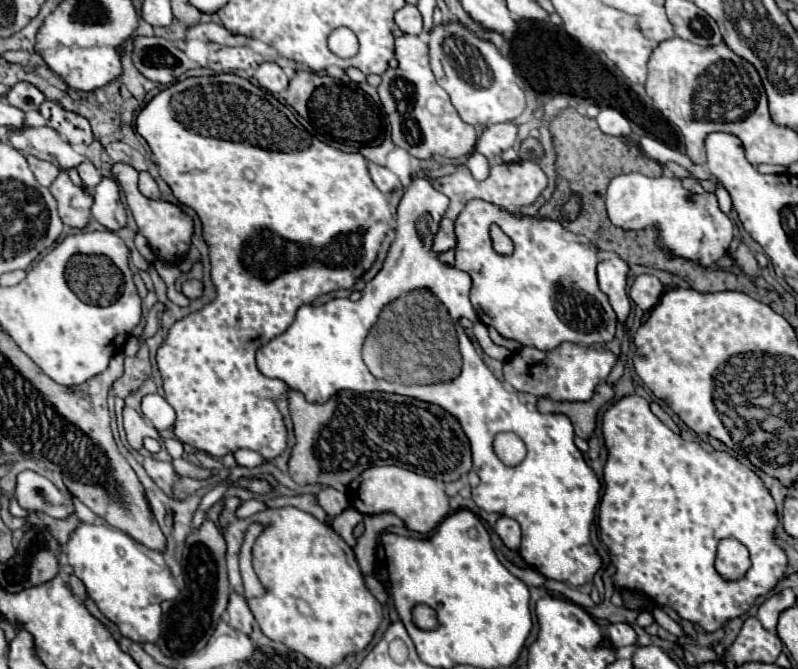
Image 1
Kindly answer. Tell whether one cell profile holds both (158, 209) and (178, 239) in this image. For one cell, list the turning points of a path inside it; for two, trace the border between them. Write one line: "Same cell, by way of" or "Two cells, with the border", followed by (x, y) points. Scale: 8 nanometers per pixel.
Same cell, by way of (181, 235)

